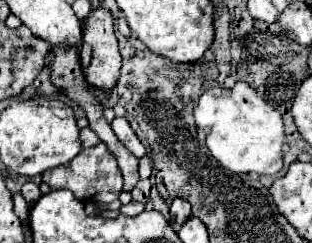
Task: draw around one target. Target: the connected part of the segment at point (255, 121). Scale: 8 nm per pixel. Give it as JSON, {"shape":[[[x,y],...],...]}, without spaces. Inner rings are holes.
{"shape":[[[239,81],[233,89],[209,89],[195,107],[195,123],[207,135],[207,147],[211,155],[233,173],[259,173],[277,175],[283,167],[283,141],[285,125],[281,113],[263,101],[255,89]]]}

